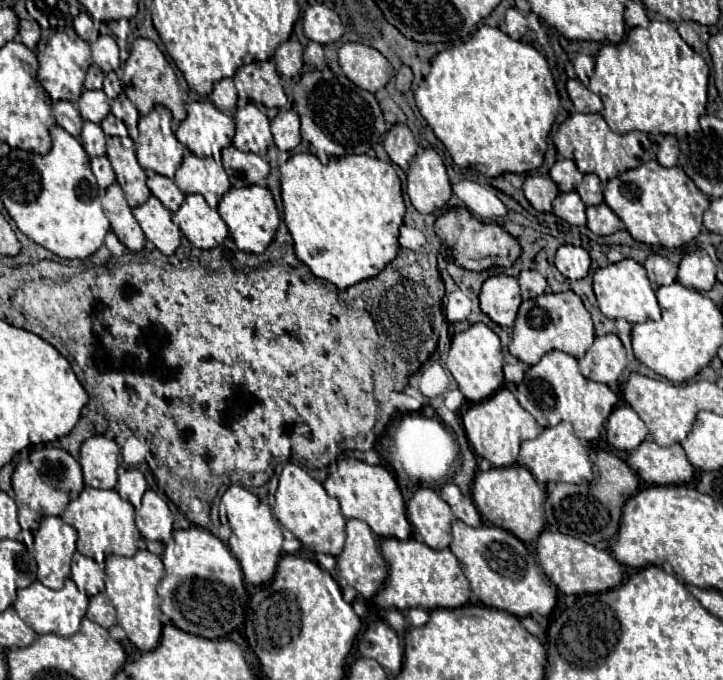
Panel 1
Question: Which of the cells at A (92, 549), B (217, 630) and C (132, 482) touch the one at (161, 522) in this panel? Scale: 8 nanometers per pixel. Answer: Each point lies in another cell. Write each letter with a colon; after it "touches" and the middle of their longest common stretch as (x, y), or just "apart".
A: touches (136, 526)
B: touches (170, 537)
C: touches (141, 500)

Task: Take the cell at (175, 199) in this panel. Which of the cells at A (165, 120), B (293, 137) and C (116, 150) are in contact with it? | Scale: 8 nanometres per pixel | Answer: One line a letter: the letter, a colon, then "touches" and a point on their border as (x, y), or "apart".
A: touches (161, 174)
B: apart
C: touches (148, 186)

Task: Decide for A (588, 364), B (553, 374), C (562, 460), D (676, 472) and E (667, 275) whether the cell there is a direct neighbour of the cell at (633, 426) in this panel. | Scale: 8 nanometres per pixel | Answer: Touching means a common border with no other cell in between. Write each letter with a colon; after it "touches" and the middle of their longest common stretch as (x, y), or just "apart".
A: apart
B: touches (608, 416)
C: apart
D: touches (639, 444)
E: apart

